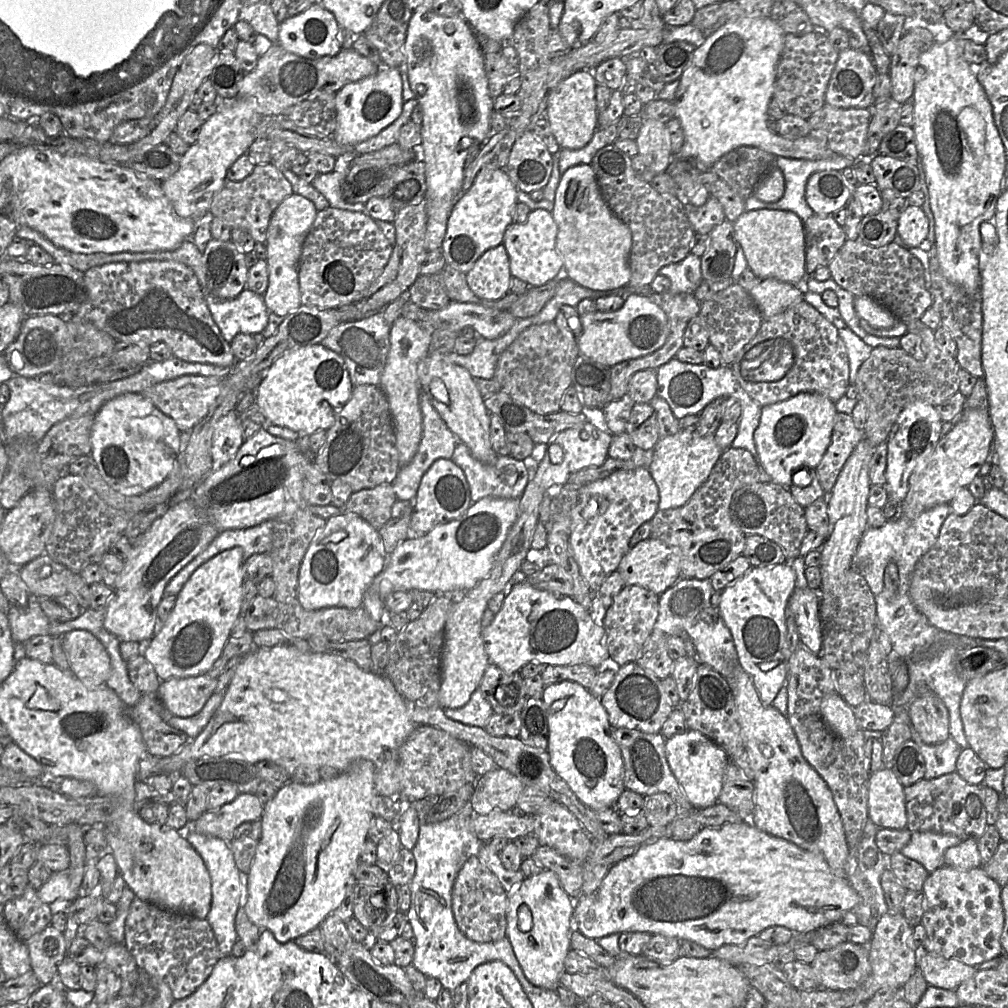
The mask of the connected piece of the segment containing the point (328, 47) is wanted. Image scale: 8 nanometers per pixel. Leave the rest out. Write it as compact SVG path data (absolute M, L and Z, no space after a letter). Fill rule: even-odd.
M315 3L280 23L278 44L303 58L334 56L342 50L340 26L335 16Z

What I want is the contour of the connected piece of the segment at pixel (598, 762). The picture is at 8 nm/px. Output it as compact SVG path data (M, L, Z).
M567 680L544 686L541 693L548 719L546 750L550 764L576 797L591 809L609 808L625 790L622 754L613 739L612 726L600 698Z

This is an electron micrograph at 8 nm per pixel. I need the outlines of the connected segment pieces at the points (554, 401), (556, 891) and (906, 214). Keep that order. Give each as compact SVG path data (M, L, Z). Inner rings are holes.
M554 322L533 325L502 353L492 379L501 393L531 411L541 415L555 413L560 411L562 398L572 386L571 372L580 354L578 342L571 332L560 330Z
M549 869L525 877L508 895L506 937L525 977L535 986L555 990L565 972L564 960L571 949L570 935L574 931L574 899L561 887L557 875Z
M909 205L897 219L897 234L909 247L920 247L928 233L929 221L922 207Z

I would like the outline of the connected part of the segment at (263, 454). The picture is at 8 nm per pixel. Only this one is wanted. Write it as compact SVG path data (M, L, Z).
M266 428L244 441L233 459L208 474L193 500L219 532L257 526L267 520L308 508L302 495L305 466L311 459L294 441L275 437Z

